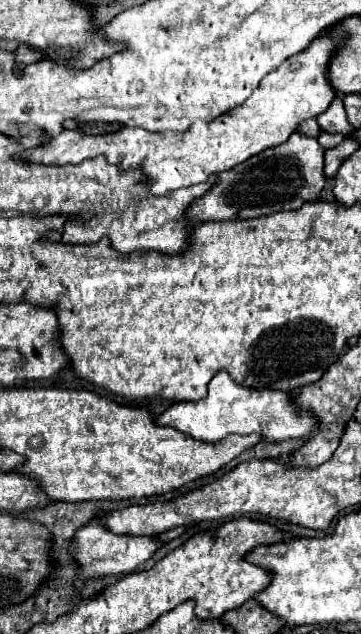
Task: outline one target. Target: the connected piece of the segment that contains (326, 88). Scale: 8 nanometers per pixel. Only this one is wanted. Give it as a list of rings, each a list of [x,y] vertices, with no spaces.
[[[341,37],[313,41],[309,49],[289,57],[285,65],[279,65],[273,73],[265,75],[245,105],[239,105],[215,121],[205,123],[203,129],[187,129],[185,133],[147,133],[145,129],[121,127],[115,133],[103,135],[87,135],[65,129],[45,147],[25,151],[25,157],[43,165],[77,165],[85,159],[105,155],[109,163],[123,169],[141,165],[147,175],[147,187],[153,195],[165,195],[171,189],[205,183],[209,175],[229,171],[249,157],[285,143],[305,119],[315,119],[329,109],[333,97],[337,97],[337,91],[327,81],[327,69],[331,57],[335,57],[335,49],[341,45]]]

